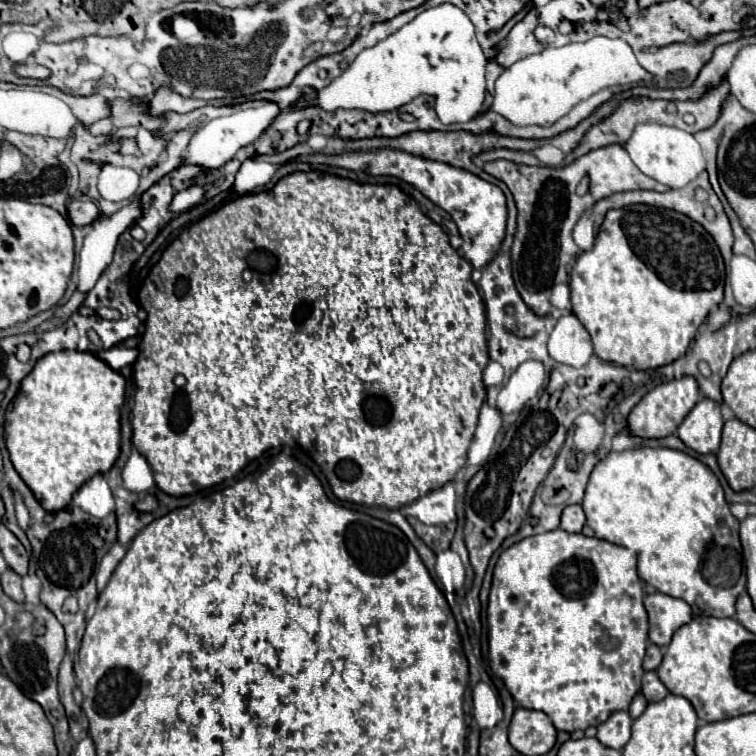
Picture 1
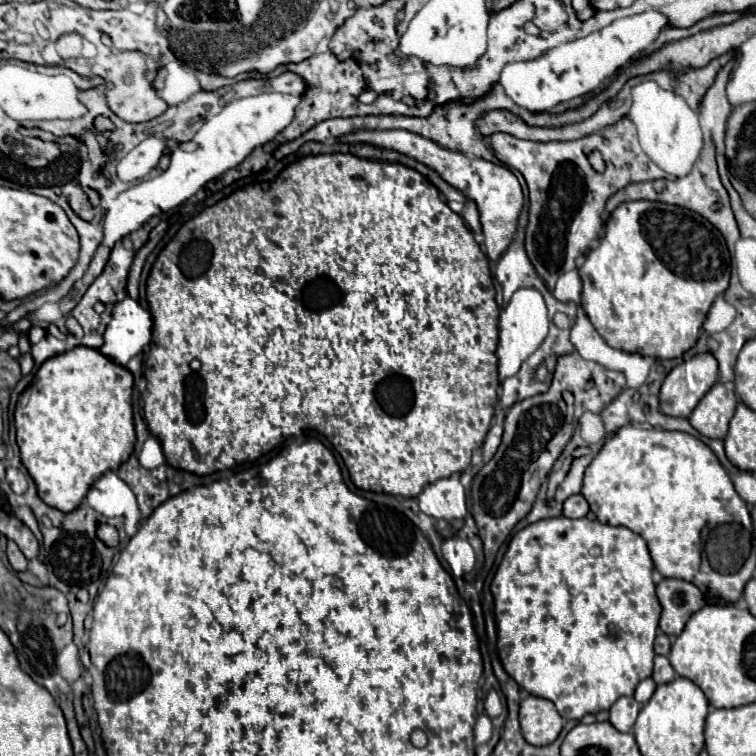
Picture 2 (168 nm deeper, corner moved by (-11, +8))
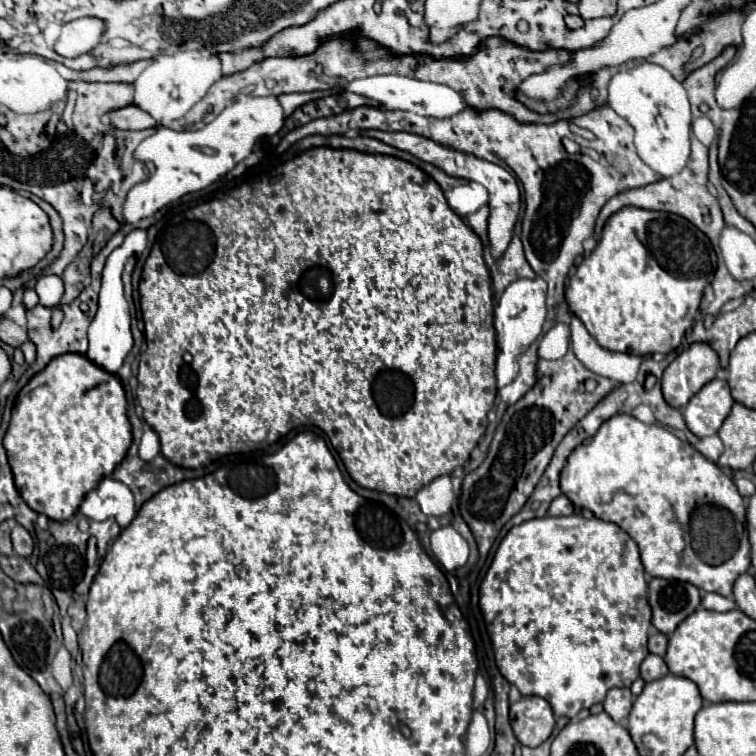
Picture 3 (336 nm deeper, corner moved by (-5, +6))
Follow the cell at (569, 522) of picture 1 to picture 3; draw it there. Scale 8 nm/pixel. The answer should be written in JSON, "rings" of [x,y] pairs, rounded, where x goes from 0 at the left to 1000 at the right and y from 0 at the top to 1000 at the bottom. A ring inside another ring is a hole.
{"rings":[[[738,656],[728,667],[725,677],[728,677],[728,683],[754,683],[754,680],[759,680],[759,667],[749,656]]]}

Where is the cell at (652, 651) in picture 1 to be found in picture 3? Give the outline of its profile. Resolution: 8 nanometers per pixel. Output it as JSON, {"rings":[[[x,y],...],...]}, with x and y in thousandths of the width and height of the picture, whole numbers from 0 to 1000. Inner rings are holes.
{"rings":[[[865,839],[857,844],[857,860],[862,865],[870,865],[870,868],[878,868],[881,865],[881,854],[884,854],[884,844],[878,839]]]}

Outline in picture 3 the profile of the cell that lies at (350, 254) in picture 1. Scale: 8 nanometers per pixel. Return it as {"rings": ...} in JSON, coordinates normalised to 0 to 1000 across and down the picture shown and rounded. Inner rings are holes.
{"rings":[[[410,196],[344,238],[325,241],[296,262],[251,275],[235,291],[222,294],[190,349],[183,386],[196,460],[185,471],[180,521],[193,561],[212,577],[214,603],[230,616],[267,619],[302,601],[347,595],[397,563],[415,563],[437,579],[474,643],[545,659],[574,632],[608,619],[643,571],[643,548],[656,524],[656,442],[651,431],[651,373],[640,349],[638,320],[595,278],[582,246],[542,214],[471,198]]]}

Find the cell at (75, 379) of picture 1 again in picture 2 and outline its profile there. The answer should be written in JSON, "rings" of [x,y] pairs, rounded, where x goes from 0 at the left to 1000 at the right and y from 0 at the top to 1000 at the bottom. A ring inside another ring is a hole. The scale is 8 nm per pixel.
{"rings":[[[101,458],[85,468],[63,474],[48,492],[42,511],[21,534],[21,585],[26,608],[42,630],[50,656],[69,672],[95,677],[106,669],[116,646],[143,622],[156,622],[177,595],[175,556],[175,511],[177,500],[169,487],[143,476],[124,460]]]}

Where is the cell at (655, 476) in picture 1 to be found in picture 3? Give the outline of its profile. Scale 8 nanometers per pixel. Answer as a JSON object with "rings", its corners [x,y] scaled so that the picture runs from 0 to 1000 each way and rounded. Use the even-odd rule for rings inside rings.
{"rings":[[[831,548],[810,550],[783,585],[754,601],[741,627],[741,646],[759,669],[778,672],[788,685],[812,690],[833,706],[862,762],[910,767],[931,783],[968,788],[974,765],[992,754],[985,667],[968,632],[873,561],[852,561]]]}

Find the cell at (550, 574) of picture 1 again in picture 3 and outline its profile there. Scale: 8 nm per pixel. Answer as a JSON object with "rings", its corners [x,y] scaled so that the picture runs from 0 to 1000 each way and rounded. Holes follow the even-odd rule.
{"rings":[[[767,680],[757,683],[720,683],[720,685],[704,685],[698,690],[690,690],[688,696],[680,696],[667,714],[661,717],[653,741],[635,772],[635,807],[643,823],[643,833],[651,847],[653,857],[653,870],[661,892],[680,905],[693,921],[714,921],[720,923],[735,947],[749,947],[759,950],[770,937],[780,937],[783,931],[799,929],[802,918],[807,910],[833,910],[836,902],[847,894],[847,878],[857,868],[854,847],[857,847],[857,831],[860,831],[860,817],[862,807],[857,799],[857,770],[854,770],[854,754],[847,743],[847,730],[841,717],[815,693],[810,690],[796,690],[791,685],[770,685]]]}

